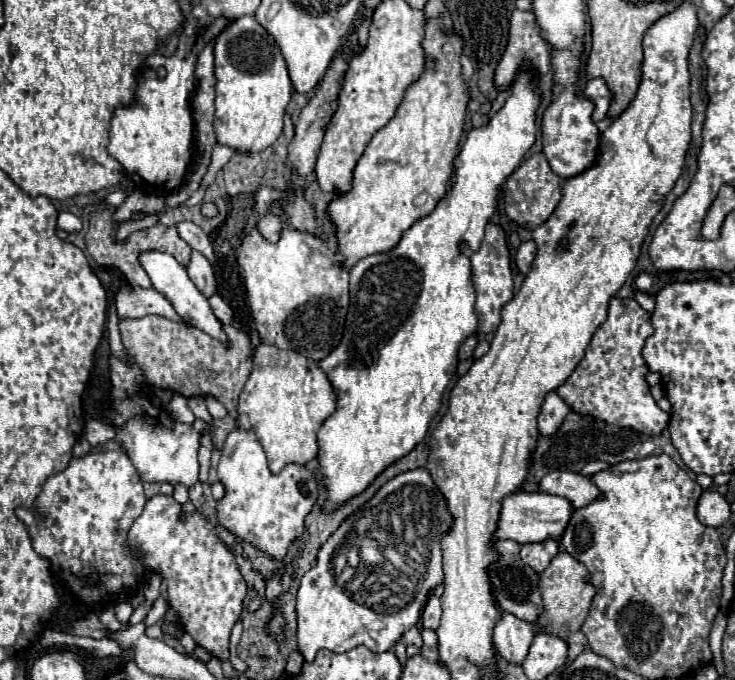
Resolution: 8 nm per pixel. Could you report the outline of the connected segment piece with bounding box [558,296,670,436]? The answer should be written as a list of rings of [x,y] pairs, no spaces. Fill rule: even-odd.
[[[612,298],[608,308],[608,320],[598,326],[592,342],[586,348],[584,358],[572,372],[572,376],[558,388],[558,396],[580,414],[592,414],[608,424],[632,428],[648,436],[660,434],[670,420],[670,414],[662,412],[650,394],[646,382],[648,366],[642,358],[646,338],[654,332],[650,324],[650,312],[646,312],[634,298]]]

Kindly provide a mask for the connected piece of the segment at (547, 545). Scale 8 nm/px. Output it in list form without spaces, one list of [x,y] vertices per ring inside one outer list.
[[[546,540],[540,544],[524,544],[520,550],[522,562],[534,568],[536,572],[544,572],[556,554],[558,554],[556,540]]]

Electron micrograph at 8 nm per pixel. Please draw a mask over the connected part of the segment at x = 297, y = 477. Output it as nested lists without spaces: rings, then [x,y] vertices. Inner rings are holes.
[[[236,428],[226,438],[226,446],[218,464],[218,478],[226,488],[226,496],[218,502],[220,524],[234,532],[240,540],[248,540],[262,552],[272,554],[276,560],[284,558],[292,540],[302,534],[306,514],[316,504],[316,476],[300,464],[288,464],[280,476],[274,476],[268,470],[266,454],[254,432]]]

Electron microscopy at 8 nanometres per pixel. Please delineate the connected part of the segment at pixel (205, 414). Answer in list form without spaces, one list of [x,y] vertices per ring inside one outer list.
[[[191,397],[188,399],[188,406],[192,410],[197,419],[201,419],[209,424],[212,424],[213,418],[211,417],[205,400],[201,397]]]

